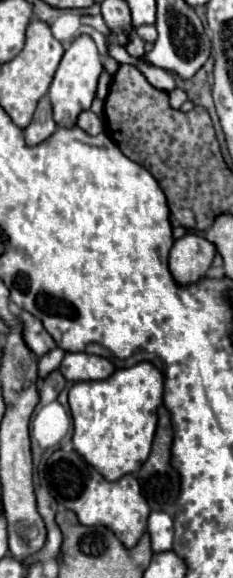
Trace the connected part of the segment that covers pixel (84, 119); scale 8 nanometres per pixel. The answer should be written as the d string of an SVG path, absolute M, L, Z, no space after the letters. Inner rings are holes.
M84 111L78 117L78 127L84 129L88 135L98 135L104 129L104 123L100 121L98 115L94 115L92 111Z

